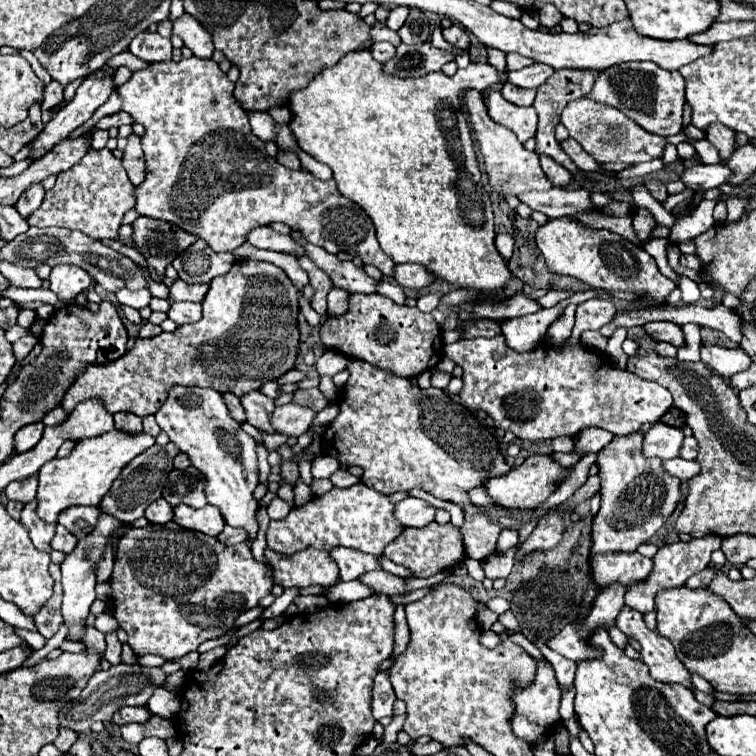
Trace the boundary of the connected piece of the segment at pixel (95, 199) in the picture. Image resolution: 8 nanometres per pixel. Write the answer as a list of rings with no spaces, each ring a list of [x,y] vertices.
[[[108,148],[90,150],[78,164],[70,170],[58,174],[56,184],[46,190],[44,202],[34,214],[30,214],[30,226],[62,226],[70,230],[80,230],[94,240],[116,238],[120,220],[124,212],[134,206],[134,186],[122,166],[122,160],[116,158]]]

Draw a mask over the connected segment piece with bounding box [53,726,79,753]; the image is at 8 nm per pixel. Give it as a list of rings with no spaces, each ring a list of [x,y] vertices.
[[[60,726],[59,734],[54,740],[53,744],[62,752],[66,753],[69,751],[70,747],[73,743],[75,743],[78,739],[78,734],[73,730],[66,729]]]

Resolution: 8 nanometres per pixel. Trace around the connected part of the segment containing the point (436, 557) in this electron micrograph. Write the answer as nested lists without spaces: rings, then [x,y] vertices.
[[[430,522],[428,526],[422,528],[406,528],[394,542],[390,542],[390,546],[386,546],[384,556],[408,568],[414,576],[428,578],[442,570],[454,570],[456,566],[460,566],[466,560],[466,550],[464,550],[460,528],[456,528],[452,522],[448,524]]]

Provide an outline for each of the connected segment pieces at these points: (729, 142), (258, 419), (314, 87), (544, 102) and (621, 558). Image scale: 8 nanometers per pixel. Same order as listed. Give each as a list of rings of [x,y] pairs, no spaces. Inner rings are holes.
[[[714,124],[706,130],[706,140],[710,140],[716,146],[722,164],[726,164],[738,148],[738,142],[734,142],[734,136],[736,136],[736,132],[732,128],[722,126],[722,124]]]
[[[252,390],[252,392],[244,394],[240,398],[240,402],[246,410],[246,420],[252,426],[256,426],[260,430],[266,430],[266,432],[274,432],[272,426],[270,426],[270,414],[274,410],[274,402],[268,396],[264,396],[258,390]]]
[[[370,50],[364,52],[350,52],[344,58],[340,58],[338,64],[334,64],[332,68],[322,70],[322,74],[318,74],[304,90],[298,90],[290,96],[290,112],[292,112],[292,122],[290,122],[290,130],[296,136],[298,146],[308,152],[312,158],[316,158],[318,162],[324,162],[332,168],[334,172],[334,180],[338,184],[338,190],[342,196],[346,196],[348,200],[356,202],[360,208],[364,208],[364,212],[372,218],[374,226],[376,226],[376,236],[380,242],[380,248],[396,262],[396,264],[404,264],[404,262],[416,262],[426,266],[426,270],[430,270],[430,274],[434,274],[438,280],[444,280],[456,288],[462,290],[474,290],[476,292],[476,300],[472,302],[464,302],[460,306],[452,306],[452,312],[456,316],[464,314],[472,314],[474,306],[478,304],[488,304],[486,300],[494,300],[500,302],[504,300],[504,296],[500,296],[500,292],[506,288],[506,282],[510,282],[510,278],[514,276],[512,270],[508,268],[508,260],[504,260],[498,252],[498,248],[494,246],[494,214],[492,214],[492,206],[490,206],[490,198],[488,194],[482,190],[480,184],[480,168],[476,162],[476,152],[472,146],[472,134],[468,128],[468,122],[464,118],[464,114],[460,112],[460,92],[466,88],[476,88],[476,90],[484,90],[494,86],[494,82],[504,82],[506,84],[506,74],[508,70],[500,72],[494,66],[490,66],[488,62],[470,62],[468,68],[458,70],[454,76],[446,76],[444,72],[430,72],[422,78],[396,78],[396,76],[388,76],[382,72],[382,64],[376,62],[370,56]]]
[[[556,70],[556,72],[550,76],[550,80],[548,80],[544,86],[538,88],[538,96],[536,96],[536,100],[534,100],[534,108],[536,108],[538,118],[540,118],[540,122],[538,122],[538,132],[536,132],[536,136],[534,136],[534,138],[536,138],[536,152],[538,152],[540,156],[546,154],[548,158],[552,158],[554,162],[562,164],[562,166],[564,166],[566,170],[570,170],[572,174],[576,174],[576,166],[574,166],[574,162],[564,154],[564,150],[560,148],[558,140],[554,138],[554,130],[556,130],[556,124],[558,124],[558,120],[560,120],[560,112],[564,110],[564,106],[566,106],[570,100],[578,100],[578,98],[586,96],[586,94],[592,90],[592,84],[594,84],[596,76],[598,76],[596,70]]]
[[[640,552],[630,554],[598,554],[590,560],[590,574],[600,586],[610,586],[612,582],[634,584],[652,572],[652,560]]]

